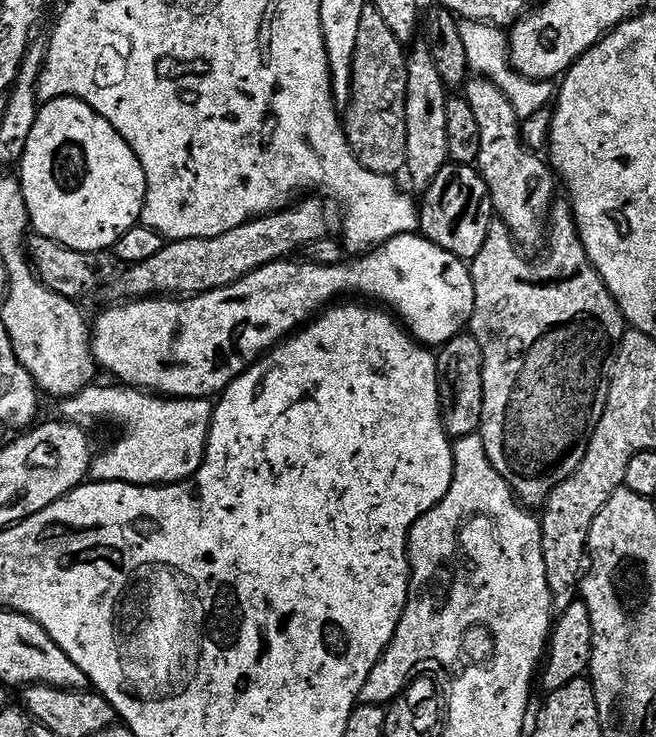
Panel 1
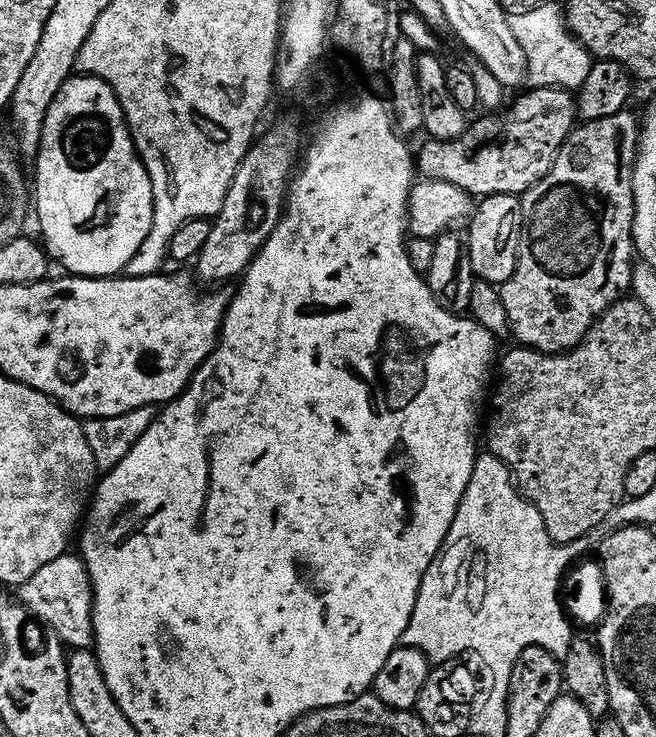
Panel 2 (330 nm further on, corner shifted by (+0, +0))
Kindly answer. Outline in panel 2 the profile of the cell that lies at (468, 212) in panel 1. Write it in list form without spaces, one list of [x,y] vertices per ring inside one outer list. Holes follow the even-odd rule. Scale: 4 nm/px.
[[[485,196],[472,216],[472,229],[467,229],[468,257],[477,280],[502,286],[516,273],[520,246],[524,243],[524,201],[518,196]]]

